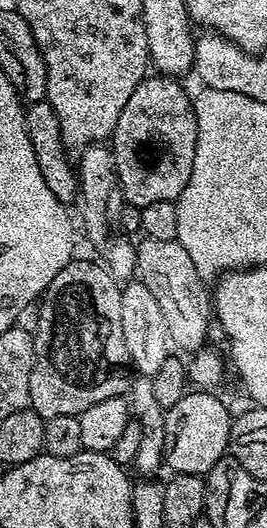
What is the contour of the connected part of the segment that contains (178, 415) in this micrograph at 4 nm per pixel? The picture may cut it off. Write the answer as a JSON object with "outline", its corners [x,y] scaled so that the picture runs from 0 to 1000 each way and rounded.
{"outline":[[[719,737],[700,748],[667,759],[667,767],[625,773],[614,780],[614,860],[610,875],[633,894],[678,900],[775,902],[779,890],[805,881],[820,869],[843,867],[854,850],[854,830],[869,818],[873,780],[854,780],[854,771],[831,758],[779,737]]]}

